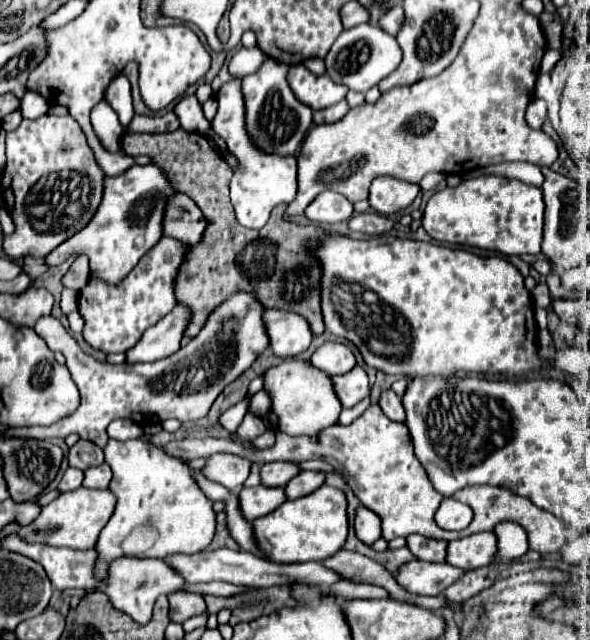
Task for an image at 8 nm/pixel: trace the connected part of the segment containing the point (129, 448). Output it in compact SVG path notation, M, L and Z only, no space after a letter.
M110 440L104 456L114 474L108 488L116 496L116 510L94 546L98 554L94 562L96 580L104 580L110 564L122 556L166 558L206 550L216 532L214 502L198 488L182 460L166 456L158 446L144 440Z

